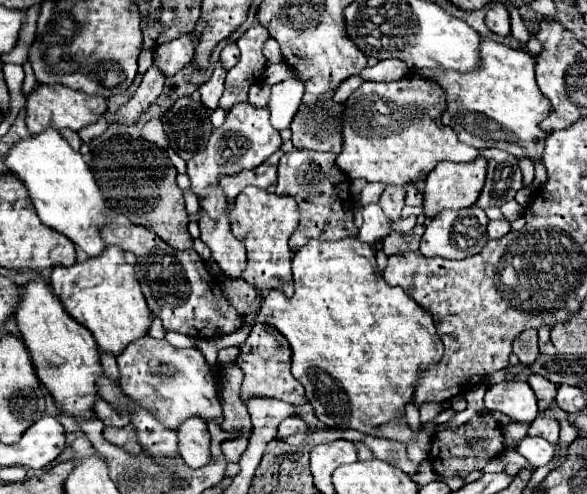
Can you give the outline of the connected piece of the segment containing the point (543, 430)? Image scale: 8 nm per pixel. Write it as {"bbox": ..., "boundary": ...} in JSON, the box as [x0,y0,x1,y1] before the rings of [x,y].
{"bbox":[529,417,559,443],"boundary":[[[537,417],[529,427],[529,435],[543,437],[551,443],[557,443],[559,441],[559,423],[549,417]]]}

